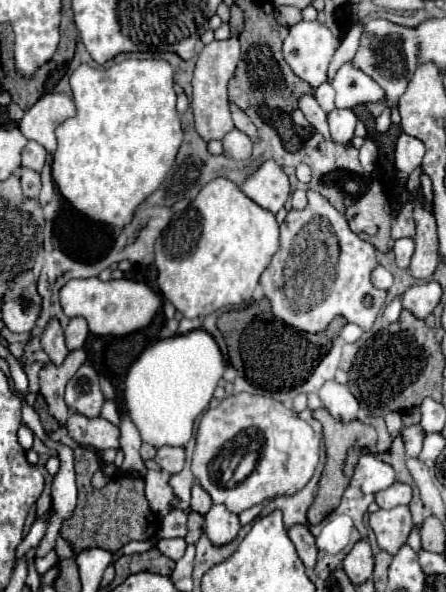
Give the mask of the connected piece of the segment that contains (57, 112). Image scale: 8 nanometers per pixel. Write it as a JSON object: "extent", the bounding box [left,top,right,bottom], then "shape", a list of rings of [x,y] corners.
{"extent":[19,92,75,154],"shape":[[[49,92],[25,112],[19,122],[19,130],[27,140],[39,142],[47,152],[53,154],[57,148],[55,128],[71,116],[75,116],[73,98],[61,92]]]}

